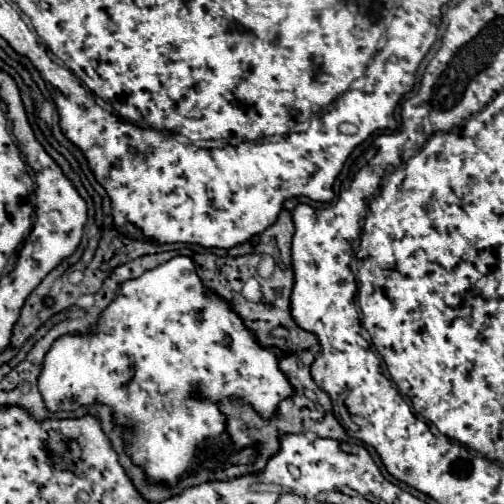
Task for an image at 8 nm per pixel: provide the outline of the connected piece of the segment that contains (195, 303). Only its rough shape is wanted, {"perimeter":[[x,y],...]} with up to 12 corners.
{"perimeter":[[176,256],[56,338],[50,412],[96,402],[152,484],[236,450],[218,402],[294,394],[280,348]]}

